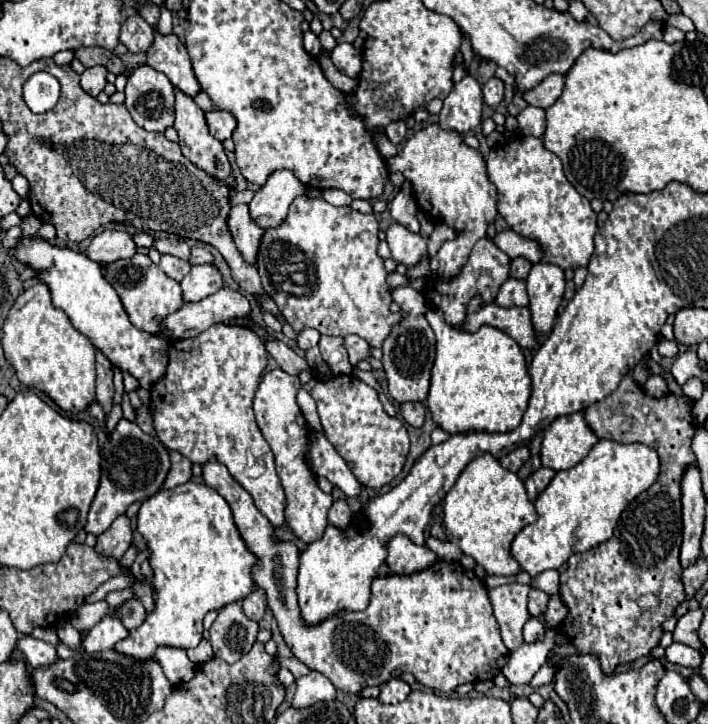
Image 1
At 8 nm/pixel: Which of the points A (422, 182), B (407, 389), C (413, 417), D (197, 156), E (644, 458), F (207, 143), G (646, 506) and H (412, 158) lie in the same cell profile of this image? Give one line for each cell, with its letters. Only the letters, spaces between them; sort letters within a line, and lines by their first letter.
A H
B
C
D F
E
G

